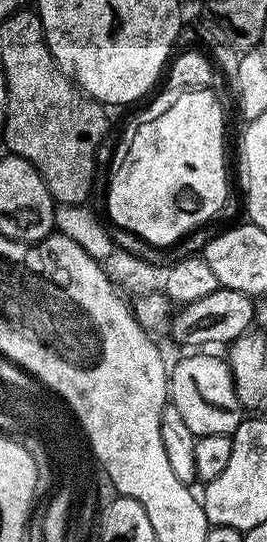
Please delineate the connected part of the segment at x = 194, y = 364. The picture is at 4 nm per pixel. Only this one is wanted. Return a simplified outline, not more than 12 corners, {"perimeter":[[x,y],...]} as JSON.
{"perimeter":[[225,360],[173,362],[168,397],[195,438],[242,424]]}

